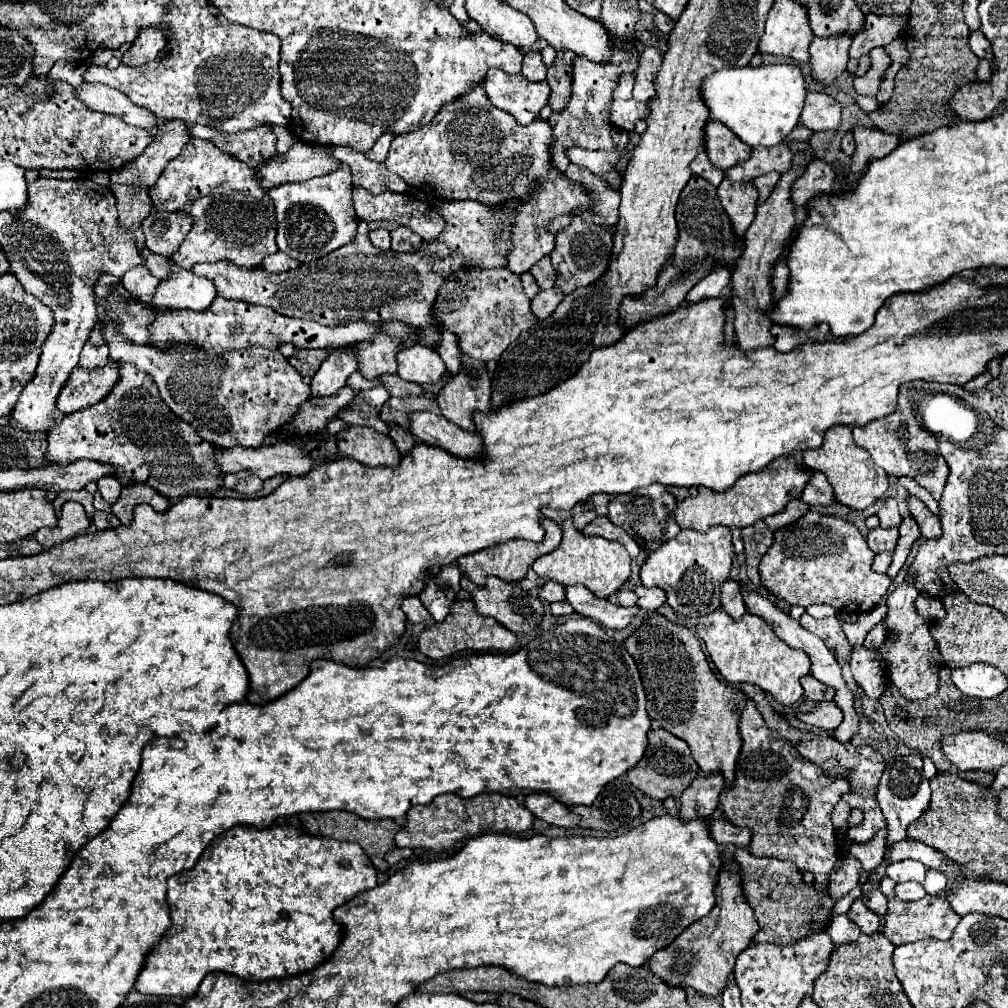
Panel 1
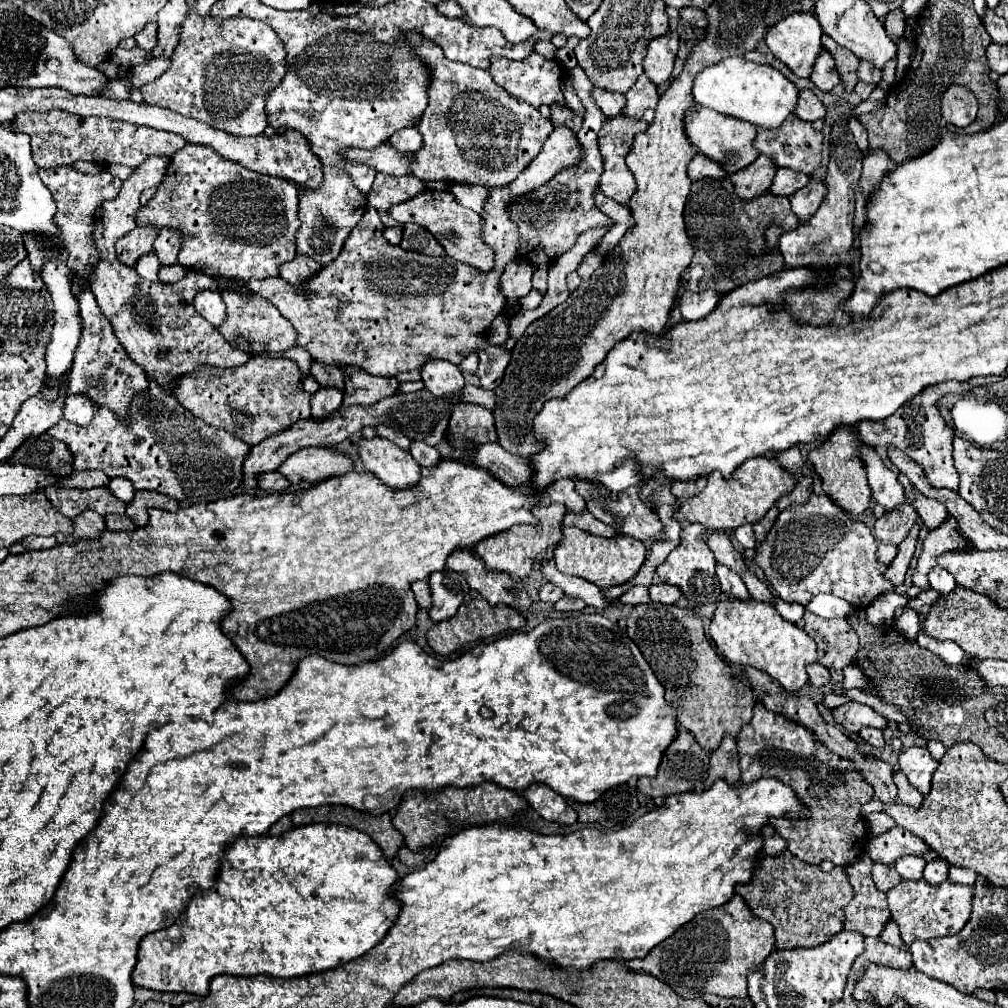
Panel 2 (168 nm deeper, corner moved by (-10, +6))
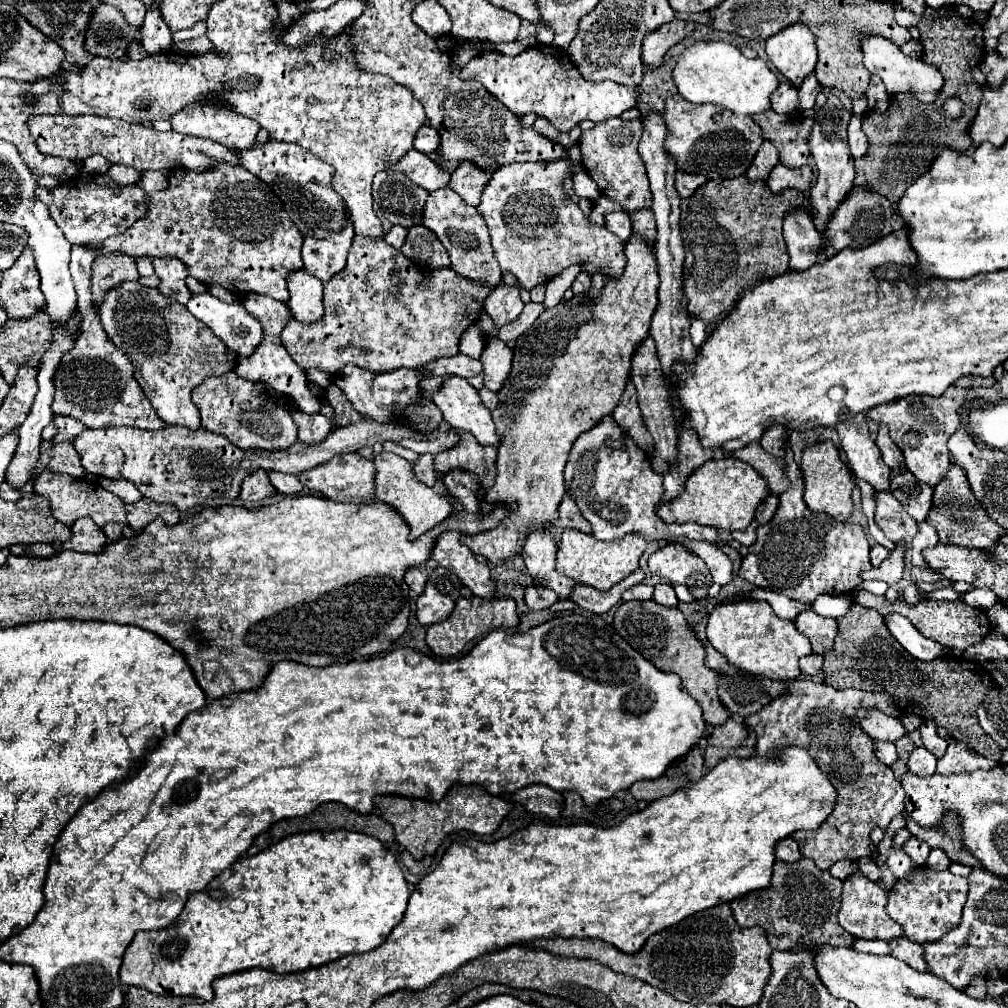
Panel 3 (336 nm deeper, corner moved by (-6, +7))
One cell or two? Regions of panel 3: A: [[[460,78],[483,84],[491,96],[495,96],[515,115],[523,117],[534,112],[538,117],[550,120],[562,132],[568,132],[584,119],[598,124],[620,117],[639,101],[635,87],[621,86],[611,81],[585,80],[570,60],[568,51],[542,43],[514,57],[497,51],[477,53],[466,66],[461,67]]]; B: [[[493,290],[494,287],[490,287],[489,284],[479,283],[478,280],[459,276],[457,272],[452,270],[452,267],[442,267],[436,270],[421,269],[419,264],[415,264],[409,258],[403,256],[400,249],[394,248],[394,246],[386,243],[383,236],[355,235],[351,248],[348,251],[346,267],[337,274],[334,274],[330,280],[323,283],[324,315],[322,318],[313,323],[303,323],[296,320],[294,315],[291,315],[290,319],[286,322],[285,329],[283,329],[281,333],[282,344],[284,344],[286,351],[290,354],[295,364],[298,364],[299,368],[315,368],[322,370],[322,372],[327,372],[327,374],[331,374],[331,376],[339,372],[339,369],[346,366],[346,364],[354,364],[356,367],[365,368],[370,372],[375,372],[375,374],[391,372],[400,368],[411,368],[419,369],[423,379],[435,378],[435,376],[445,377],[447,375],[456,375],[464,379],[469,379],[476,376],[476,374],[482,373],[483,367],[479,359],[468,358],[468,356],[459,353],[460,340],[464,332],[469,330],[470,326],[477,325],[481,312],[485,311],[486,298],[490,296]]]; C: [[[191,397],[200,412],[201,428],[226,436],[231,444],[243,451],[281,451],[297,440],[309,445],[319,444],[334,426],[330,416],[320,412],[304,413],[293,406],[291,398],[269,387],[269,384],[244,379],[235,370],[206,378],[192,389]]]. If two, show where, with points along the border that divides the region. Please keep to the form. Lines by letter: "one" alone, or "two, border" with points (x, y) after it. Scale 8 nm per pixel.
A: one
B: two, border (459, 353), (450, 357), (435, 359), (418, 368)
C: two, border (292, 405), (291, 414), (297, 426), (297, 439)

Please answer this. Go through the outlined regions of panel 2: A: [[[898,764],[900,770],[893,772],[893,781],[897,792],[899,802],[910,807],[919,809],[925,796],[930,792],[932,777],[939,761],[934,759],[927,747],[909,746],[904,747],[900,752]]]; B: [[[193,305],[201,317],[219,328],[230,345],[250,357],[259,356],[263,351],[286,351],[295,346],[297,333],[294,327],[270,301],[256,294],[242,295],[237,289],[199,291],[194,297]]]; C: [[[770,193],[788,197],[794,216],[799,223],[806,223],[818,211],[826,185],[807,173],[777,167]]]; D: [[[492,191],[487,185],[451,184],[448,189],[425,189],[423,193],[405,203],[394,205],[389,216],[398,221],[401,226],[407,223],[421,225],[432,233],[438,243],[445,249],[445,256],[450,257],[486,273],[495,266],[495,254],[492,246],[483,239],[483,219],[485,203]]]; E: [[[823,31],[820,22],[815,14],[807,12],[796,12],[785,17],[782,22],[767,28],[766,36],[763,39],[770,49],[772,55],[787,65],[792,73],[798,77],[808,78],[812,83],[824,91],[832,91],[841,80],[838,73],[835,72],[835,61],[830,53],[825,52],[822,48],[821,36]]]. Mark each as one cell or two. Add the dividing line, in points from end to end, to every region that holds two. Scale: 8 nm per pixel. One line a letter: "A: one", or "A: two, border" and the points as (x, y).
A: two, border (899, 771), (912, 784), (925, 795)
B: two, border (219, 290), (226, 312), (224, 323), (220, 328)
C: two, border (810, 177), (807, 184), (787, 196)
D: two, border (448, 189), (457, 202), (471, 208), (481, 216)
E: two, border (822, 49), (815, 60), (809, 78)

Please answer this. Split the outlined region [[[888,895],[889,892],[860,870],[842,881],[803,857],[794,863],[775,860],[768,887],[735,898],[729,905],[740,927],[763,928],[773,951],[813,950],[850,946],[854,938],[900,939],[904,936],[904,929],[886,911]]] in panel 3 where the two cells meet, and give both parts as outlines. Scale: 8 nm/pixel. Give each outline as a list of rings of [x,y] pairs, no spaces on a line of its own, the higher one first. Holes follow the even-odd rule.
[[[808,858],[794,863],[775,860],[768,887],[735,898],[729,905],[740,927],[763,928],[773,951],[850,946],[854,936],[837,920],[842,889],[842,880],[832,876],[829,870],[817,868]]]
[[[860,870],[850,874],[843,880],[841,894],[841,906],[837,914],[837,920],[854,938],[865,940],[892,940],[904,936],[904,929],[894,922],[886,911],[889,892],[885,892],[878,883],[872,882]]]

